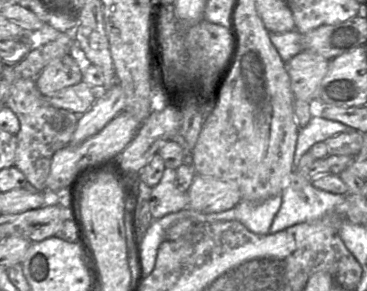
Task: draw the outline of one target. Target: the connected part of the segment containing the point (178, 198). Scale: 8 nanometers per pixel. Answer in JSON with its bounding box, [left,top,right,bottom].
[150,167,190,220]

